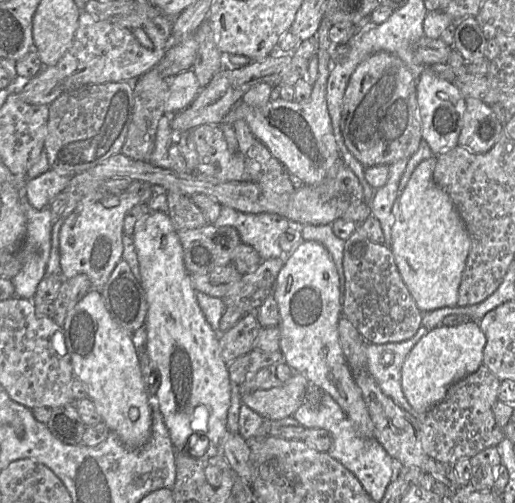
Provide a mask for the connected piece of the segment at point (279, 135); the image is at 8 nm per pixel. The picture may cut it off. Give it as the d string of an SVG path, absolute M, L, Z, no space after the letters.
M324 17L316 33L319 73L317 80L312 84L313 90L307 102L298 103L279 98L256 108L239 101L222 122L233 125L236 120L245 120L254 136L267 146L271 154L286 167L293 178L304 185L316 185L325 178L333 178L343 163L333 134L326 101L327 81L335 63L329 53L329 30L332 26L333 24Z

